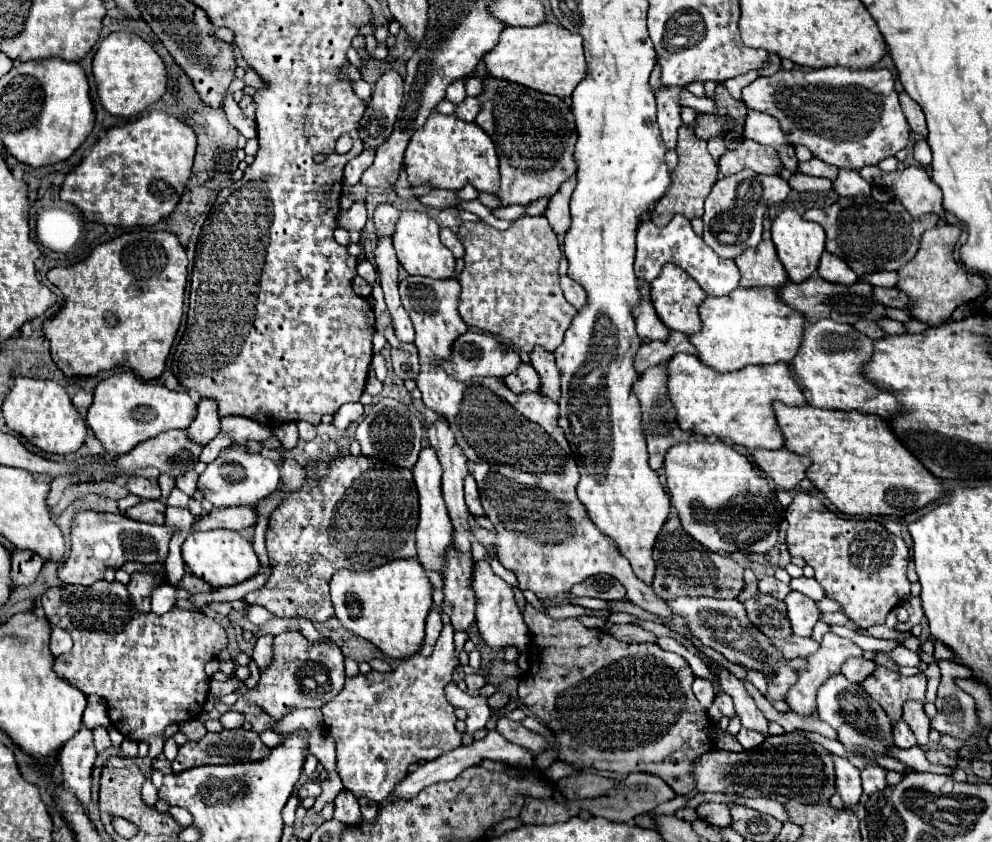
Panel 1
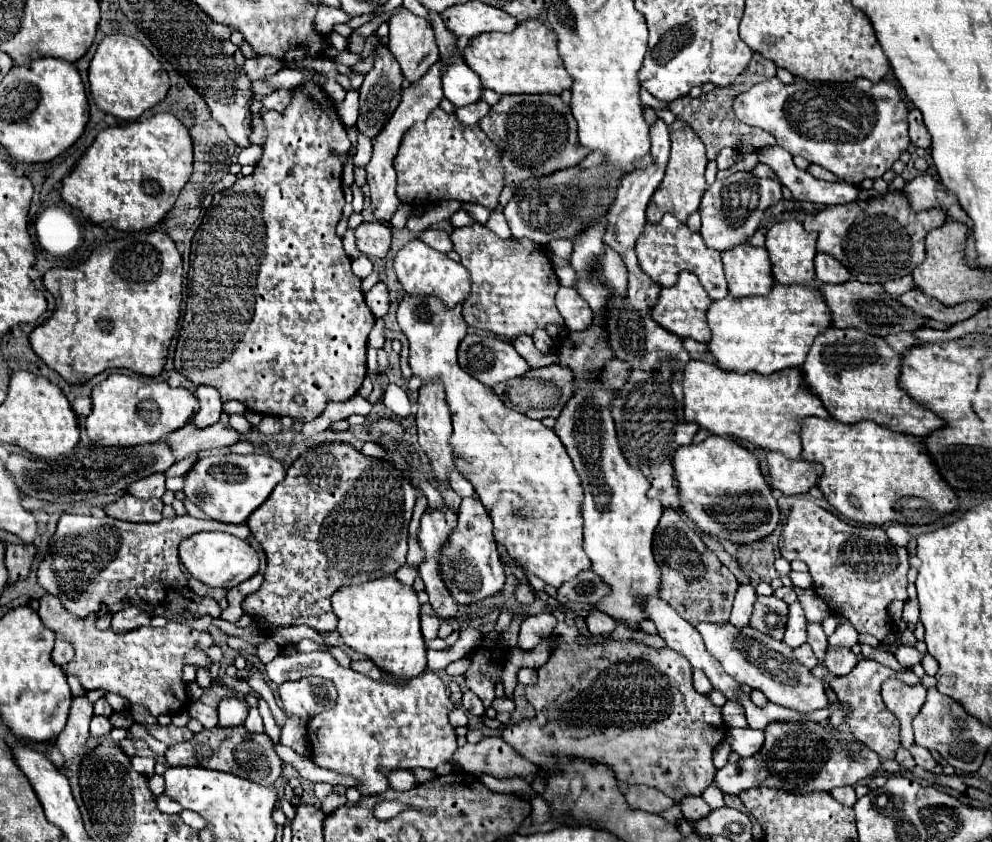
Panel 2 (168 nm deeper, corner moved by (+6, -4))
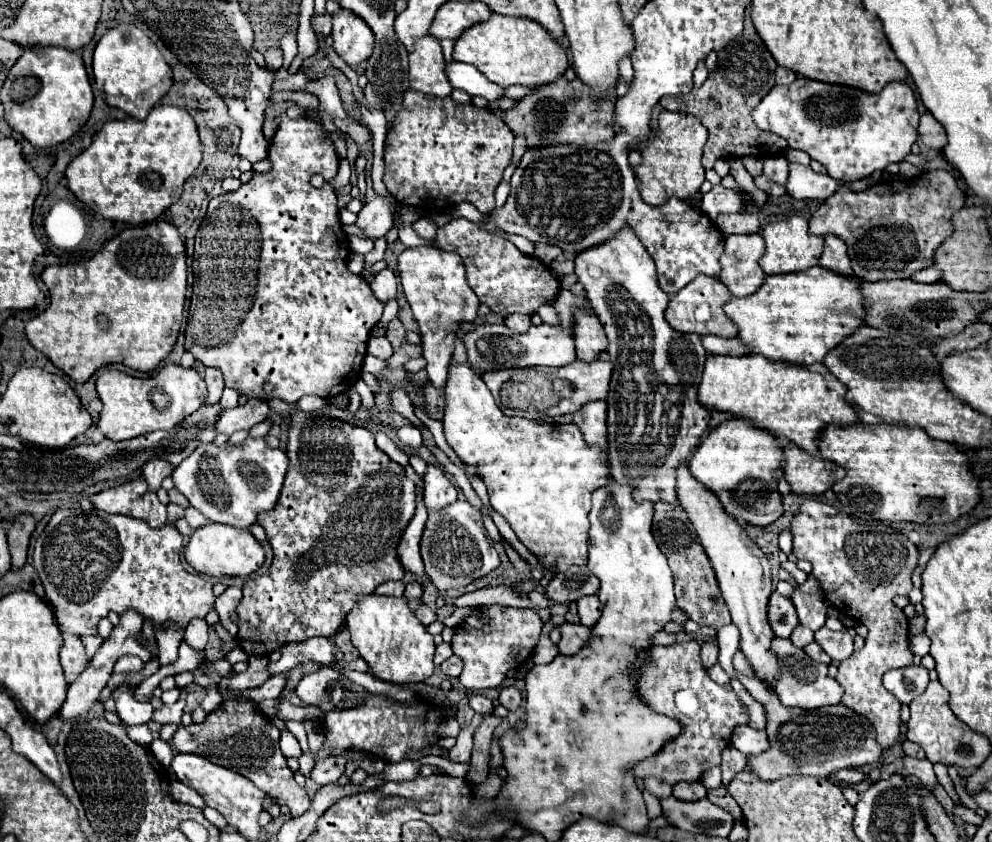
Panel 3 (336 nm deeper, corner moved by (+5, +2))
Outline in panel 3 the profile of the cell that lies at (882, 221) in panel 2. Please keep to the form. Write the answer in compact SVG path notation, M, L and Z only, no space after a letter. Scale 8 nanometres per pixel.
M937 169L919 175L915 181L891 179L881 181L865 191L851 191L845 185L837 189L833 197L829 197L809 219L809 231L813 235L835 235L845 241L849 247L851 267L855 277L861 281L881 281L881 279L907 279L913 271L931 267L933 251L951 235L951 215L959 211L965 203L965 193L957 187L955 177L949 171Z

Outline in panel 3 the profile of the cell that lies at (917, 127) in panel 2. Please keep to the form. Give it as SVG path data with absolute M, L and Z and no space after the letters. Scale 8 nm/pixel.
M923 113L921 115L921 121L919 121L919 137L921 137L921 141L929 149L943 149L943 145L947 143L945 129L933 119L931 113Z

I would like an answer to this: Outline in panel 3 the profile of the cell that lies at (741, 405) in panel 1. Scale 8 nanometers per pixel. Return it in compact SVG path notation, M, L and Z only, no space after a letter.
M707 355L705 371L697 387L697 397L705 409L741 417L749 425L795 443L809 455L817 455L817 443L823 427L829 423L857 423L855 411L845 403L845 385L823 365L817 365L815 369L785 361L773 363L763 355Z

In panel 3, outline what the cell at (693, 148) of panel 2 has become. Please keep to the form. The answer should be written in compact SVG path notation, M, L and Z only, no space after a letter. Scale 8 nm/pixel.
M661 111L657 137L641 151L643 163L635 167L635 175L641 181L641 197L645 203L661 207L669 197L687 201L695 195L705 181L705 169L701 165L701 151L707 141L707 129L703 123L689 113Z

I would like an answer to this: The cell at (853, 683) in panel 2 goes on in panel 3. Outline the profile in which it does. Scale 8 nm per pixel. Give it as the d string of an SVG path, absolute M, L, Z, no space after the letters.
M805 499L801 503L789 529L793 533L793 553L797 559L807 559L813 565L813 575L819 581L825 599L841 615L853 617L869 629L865 647L839 663L835 679L845 689L841 703L871 721L877 733L877 743L883 749L889 749L901 739L901 703L881 685L881 677L889 669L913 663L907 617L893 605L893 597L911 591L911 573L915 571L919 551L897 529L881 523L855 523L847 513L815 499Z

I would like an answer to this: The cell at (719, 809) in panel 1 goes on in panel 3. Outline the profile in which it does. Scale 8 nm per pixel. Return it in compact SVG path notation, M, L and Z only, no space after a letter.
M681 781L673 787L673 797L677 797L679 801L699 801L699 799L707 797L707 789L699 781L695 781L695 783Z

